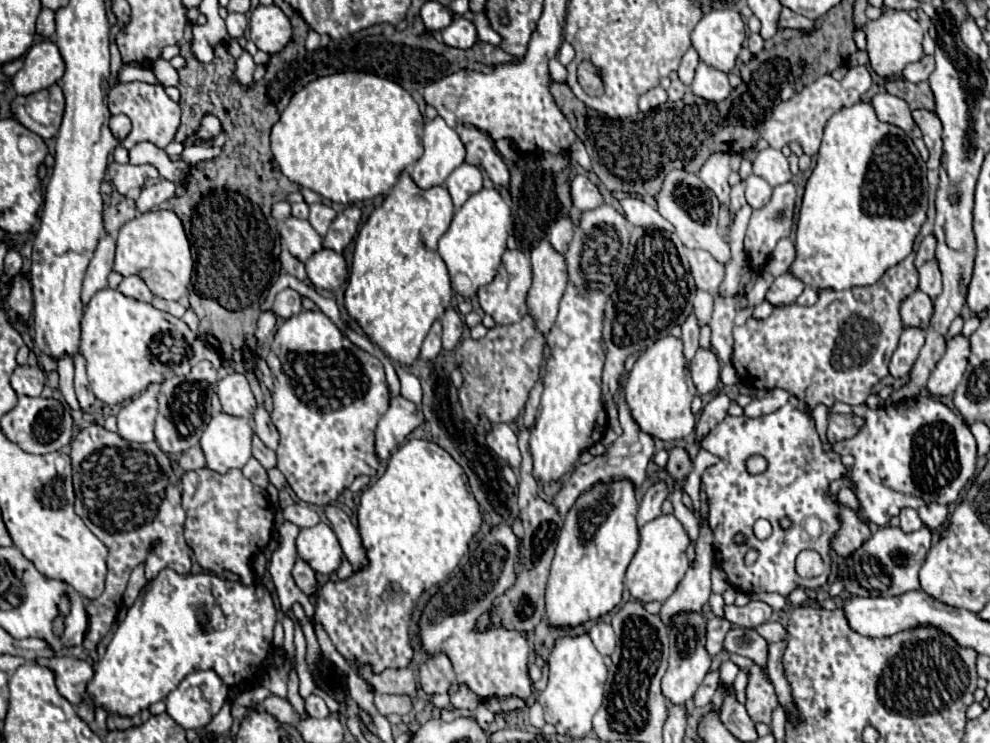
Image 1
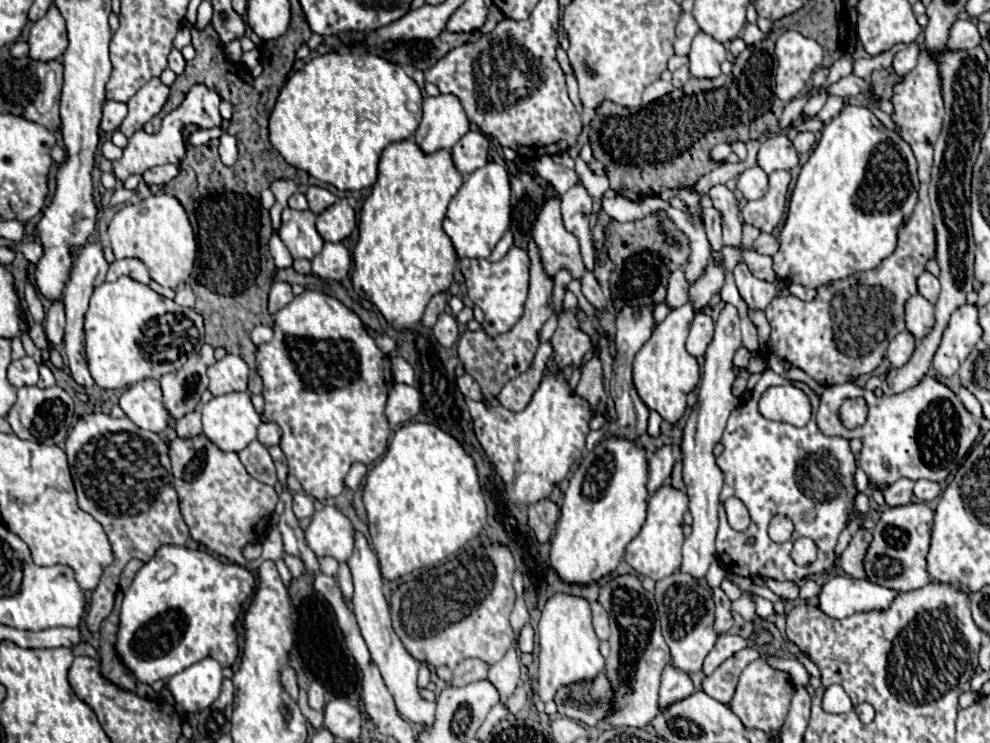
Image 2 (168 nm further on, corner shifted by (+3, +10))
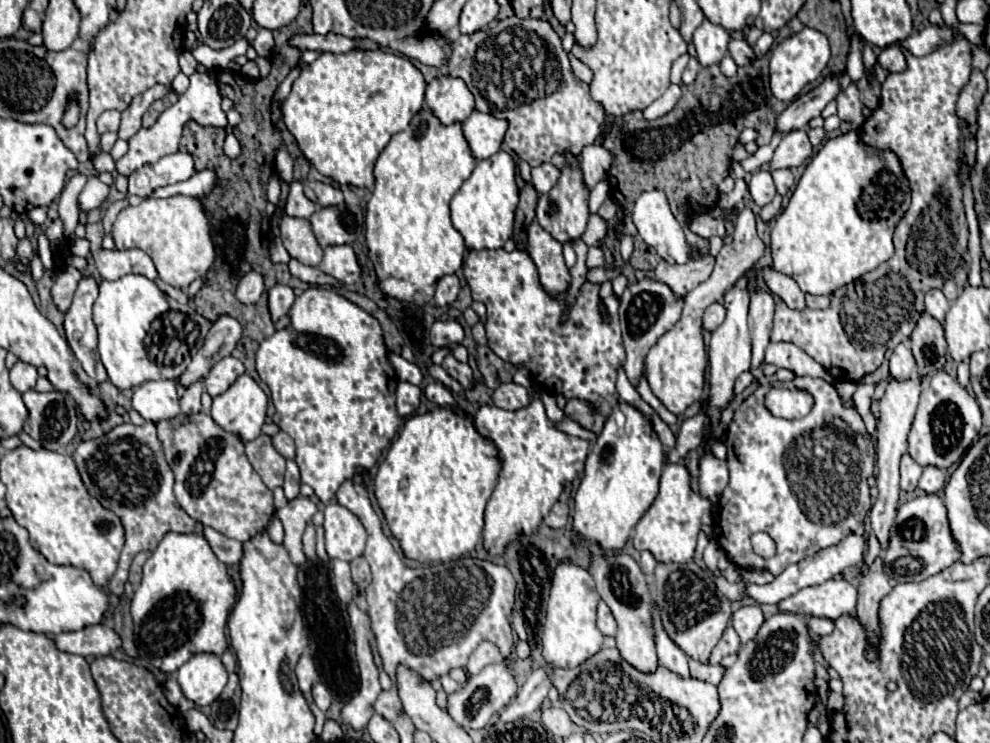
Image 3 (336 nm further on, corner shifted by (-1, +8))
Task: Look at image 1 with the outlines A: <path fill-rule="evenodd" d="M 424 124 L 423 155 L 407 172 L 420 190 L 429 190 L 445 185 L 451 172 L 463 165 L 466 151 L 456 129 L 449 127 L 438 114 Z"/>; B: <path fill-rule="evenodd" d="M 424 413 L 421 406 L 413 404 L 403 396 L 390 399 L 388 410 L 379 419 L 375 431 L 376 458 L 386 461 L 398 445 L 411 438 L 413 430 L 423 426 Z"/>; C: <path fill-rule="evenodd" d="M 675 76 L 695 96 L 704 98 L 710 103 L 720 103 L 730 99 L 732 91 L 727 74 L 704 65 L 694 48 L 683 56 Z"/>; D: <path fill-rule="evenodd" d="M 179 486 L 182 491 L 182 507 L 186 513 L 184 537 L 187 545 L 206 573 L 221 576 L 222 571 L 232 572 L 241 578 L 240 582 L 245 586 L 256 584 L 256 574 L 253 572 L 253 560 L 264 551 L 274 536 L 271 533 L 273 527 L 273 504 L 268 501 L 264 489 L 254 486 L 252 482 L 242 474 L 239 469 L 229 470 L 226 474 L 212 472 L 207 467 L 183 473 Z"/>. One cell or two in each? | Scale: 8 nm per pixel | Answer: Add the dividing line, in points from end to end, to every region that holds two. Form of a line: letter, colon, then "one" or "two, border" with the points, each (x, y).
A: one
B: one
C: two, border (699, 60), (689, 86), (690, 89)
D: one

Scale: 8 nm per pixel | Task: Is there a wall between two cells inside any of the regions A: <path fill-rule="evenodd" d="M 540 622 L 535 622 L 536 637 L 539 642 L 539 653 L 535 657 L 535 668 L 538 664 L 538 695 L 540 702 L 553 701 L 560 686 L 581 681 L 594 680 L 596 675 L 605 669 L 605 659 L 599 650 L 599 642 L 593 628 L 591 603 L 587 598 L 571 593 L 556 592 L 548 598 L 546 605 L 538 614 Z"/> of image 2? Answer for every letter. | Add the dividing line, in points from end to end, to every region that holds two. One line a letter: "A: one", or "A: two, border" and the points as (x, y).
A: one

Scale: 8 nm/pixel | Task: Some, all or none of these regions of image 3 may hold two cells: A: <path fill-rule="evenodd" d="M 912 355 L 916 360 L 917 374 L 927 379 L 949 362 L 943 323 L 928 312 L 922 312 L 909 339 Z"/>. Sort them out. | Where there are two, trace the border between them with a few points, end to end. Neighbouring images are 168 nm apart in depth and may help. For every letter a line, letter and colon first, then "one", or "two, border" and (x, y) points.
A: one

